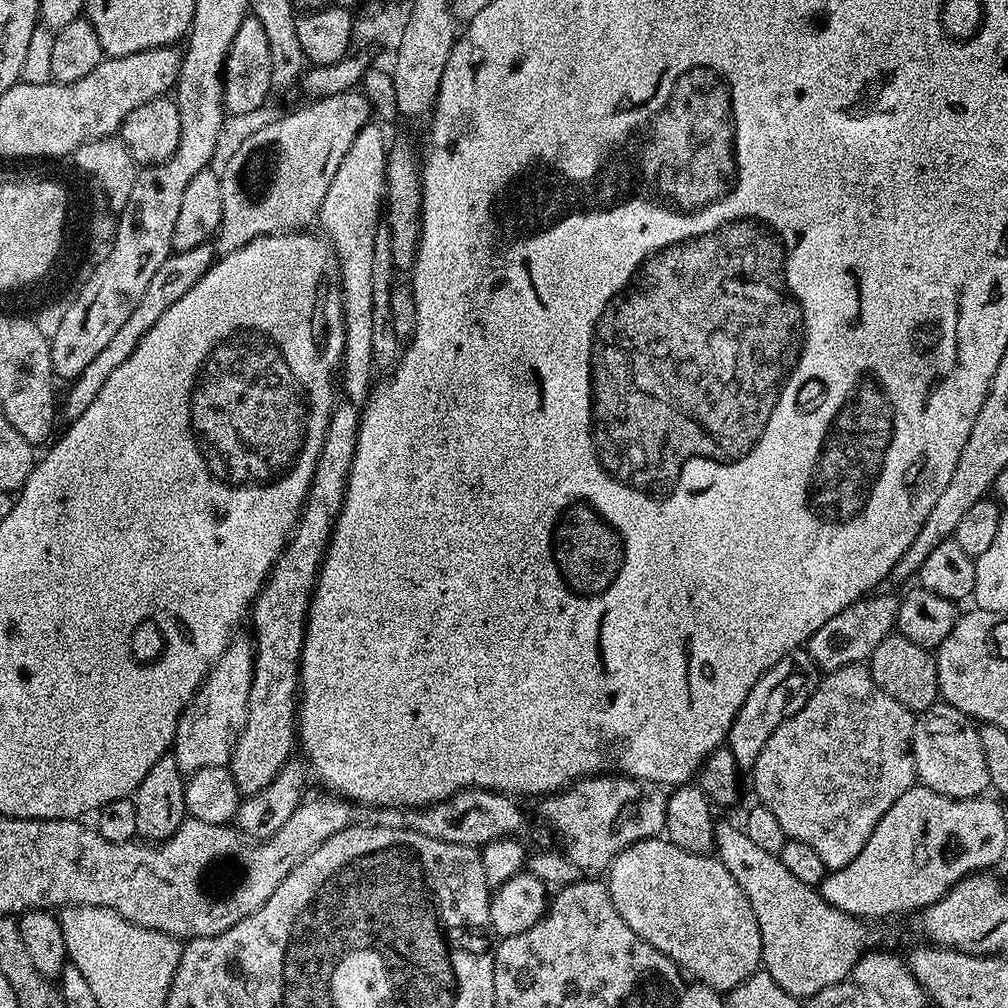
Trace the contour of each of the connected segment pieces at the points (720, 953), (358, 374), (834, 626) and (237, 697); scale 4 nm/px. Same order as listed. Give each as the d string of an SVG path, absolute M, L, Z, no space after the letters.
M667 838L640 840L637 844L632 844L629 848L622 850L612 859L612 863L606 869L606 883L610 898L614 902L614 910L618 910L618 914L622 914L622 922L626 922L626 926L630 926L630 930L634 930L634 934L638 934L643 940L650 942L650 946L654 946L662 954L669 956L691 979L700 980L715 992L727 994L734 991L742 982L746 982L746 978L761 971L762 934L758 930L758 918L754 918L754 906L750 906L750 898L746 898L742 886L738 886L738 882L734 882L734 874L730 874L730 870L726 870L726 866L715 855L690 854L671 844Z
M369 122L354 138L346 158L334 174L321 202L318 224L328 231L334 254L338 259L338 283L342 293L344 314L344 358L342 361L343 395L350 403L363 406L374 387L371 338L373 315L369 281L374 277L372 251L376 248L376 227L382 224L384 208L384 171L388 161L388 148L376 122Z
M882 593L861 597L814 632L806 647L817 668L829 673L844 665L865 663L871 659L878 644L891 635L896 623L899 597Z
M237 635L228 649L208 670L204 682L193 694L176 723L171 755L175 756L181 772L191 774L206 766L225 766L232 757L232 747L246 726L246 710L252 681L252 640Z

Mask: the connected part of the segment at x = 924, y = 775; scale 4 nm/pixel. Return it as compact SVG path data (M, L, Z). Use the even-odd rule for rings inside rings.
M937 702L916 716L912 757L917 781L938 794L955 800L969 800L971 796L989 791L986 758L982 754L977 725L954 706Z

